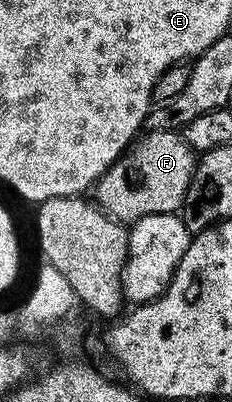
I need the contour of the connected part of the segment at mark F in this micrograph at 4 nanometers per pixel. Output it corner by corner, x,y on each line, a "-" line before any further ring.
147,131
98,179
93,199
113,220
136,222
148,214
177,213
192,182
196,153
178,132

